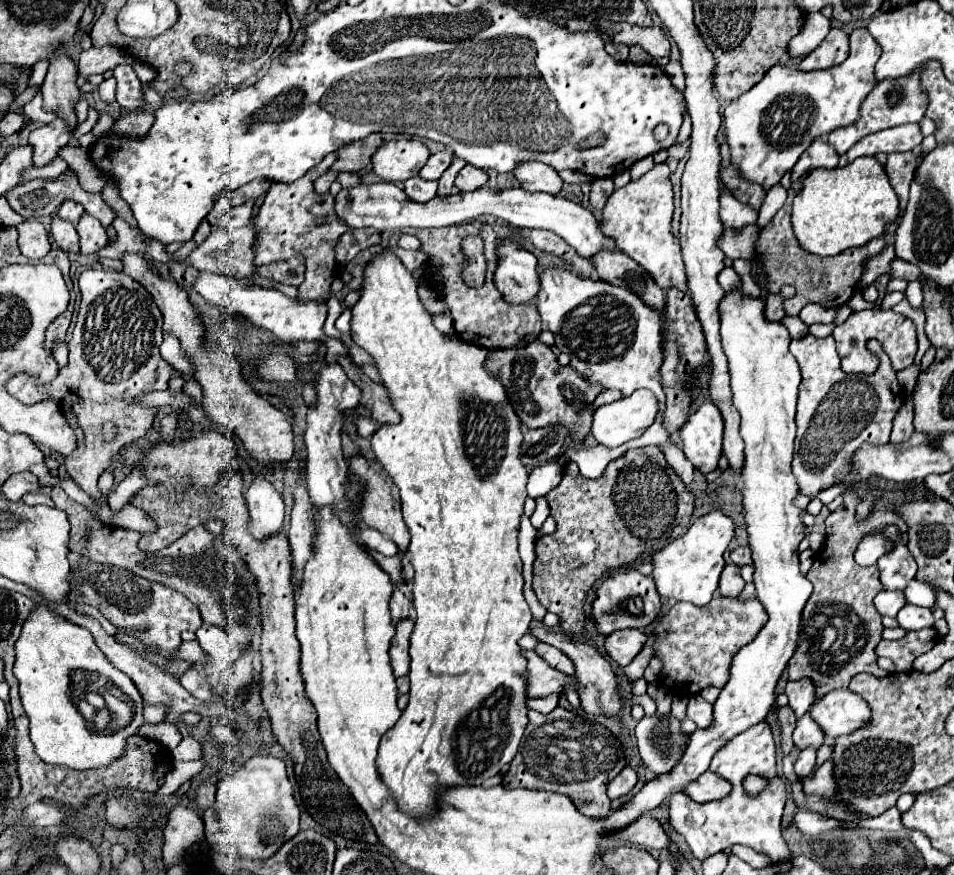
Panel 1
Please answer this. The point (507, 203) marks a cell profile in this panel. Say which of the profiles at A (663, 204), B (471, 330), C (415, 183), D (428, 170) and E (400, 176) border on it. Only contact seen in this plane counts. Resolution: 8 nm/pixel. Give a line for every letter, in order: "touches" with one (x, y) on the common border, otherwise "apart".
A: touches (609, 235)
B: touches (447, 225)
C: touches (416, 201)
D: apart
E: touches (393, 182)

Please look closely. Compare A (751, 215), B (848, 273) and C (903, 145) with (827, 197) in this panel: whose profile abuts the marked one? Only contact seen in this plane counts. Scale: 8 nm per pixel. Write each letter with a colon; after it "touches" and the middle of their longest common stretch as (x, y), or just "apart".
A: apart
B: touches (827, 255)
C: touches (862, 156)

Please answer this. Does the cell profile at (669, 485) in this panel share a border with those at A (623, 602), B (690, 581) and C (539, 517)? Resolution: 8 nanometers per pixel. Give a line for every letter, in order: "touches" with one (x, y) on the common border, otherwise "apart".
A: touches (614, 571)
B: touches (662, 546)
C: touches (548, 504)

